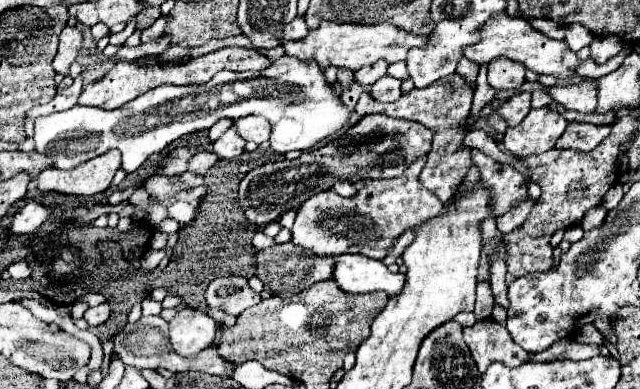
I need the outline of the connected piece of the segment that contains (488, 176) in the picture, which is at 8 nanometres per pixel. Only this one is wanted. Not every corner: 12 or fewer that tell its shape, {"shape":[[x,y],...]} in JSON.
{"shape":[[472,149],[480,183],[492,189],[492,213],[528,197],[526,177]]}

